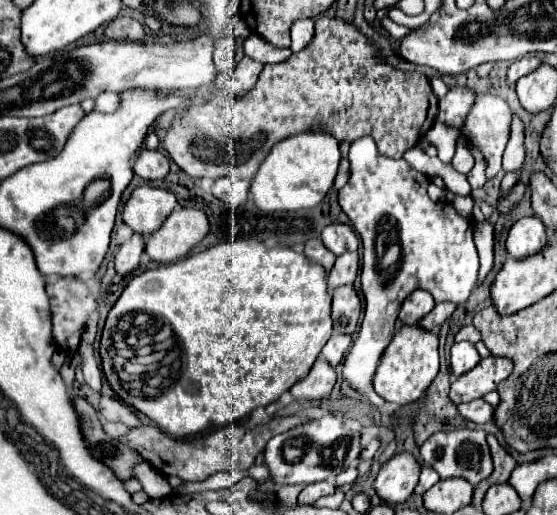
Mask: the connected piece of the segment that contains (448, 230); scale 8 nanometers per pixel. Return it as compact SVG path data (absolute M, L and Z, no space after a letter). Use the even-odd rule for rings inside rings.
M364 136L364 138L358 138L350 146L348 160L350 160L350 180L338 192L338 202L362 238L364 258L362 258L362 276L360 278L362 278L362 292L366 298L366 312L364 312L358 340L352 344L348 356L344 358L342 376L350 384L350 388L360 392L366 400L370 400L373 406L381 408L386 401L374 392L372 378L374 378L376 366L378 366L388 342L394 338L398 310L400 310L404 298L408 294L412 294L416 288L422 288L422 290L430 290L436 302L454 302L454 304L466 302L478 282L478 252L476 252L476 246L472 240L474 222L470 218L460 216L450 202L432 202L426 192L430 178L420 174L418 170L414 170L404 158L392 160L392 158L380 156L376 142L372 142L372 138L368 138L368 136ZM380 234L396 234L396 238L398 238L400 256L390 266L380 264L380 258L376 254L376 238L380 238Z

